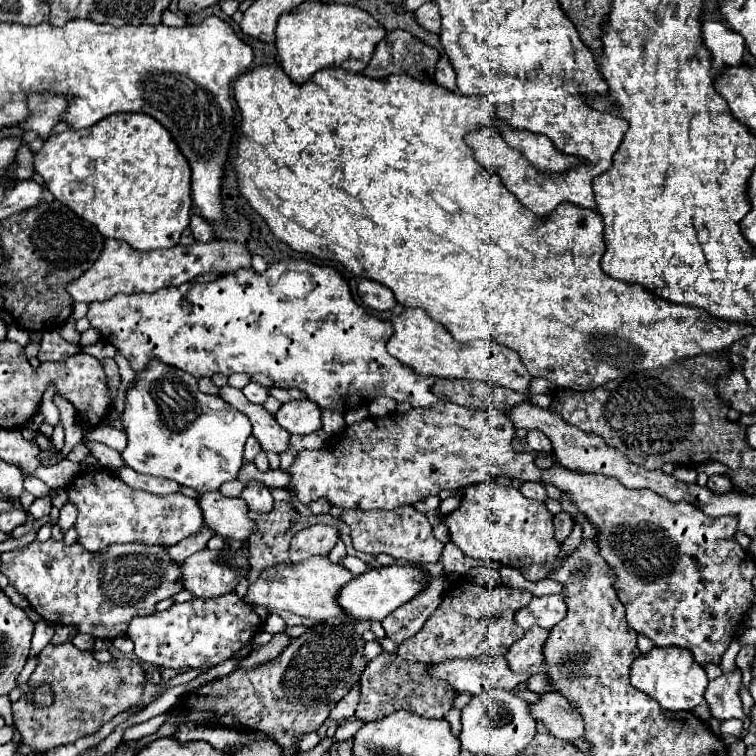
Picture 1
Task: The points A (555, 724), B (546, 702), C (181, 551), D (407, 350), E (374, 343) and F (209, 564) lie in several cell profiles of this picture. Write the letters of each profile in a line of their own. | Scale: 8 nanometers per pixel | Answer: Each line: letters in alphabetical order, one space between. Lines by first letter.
A B
C
D
E
F

